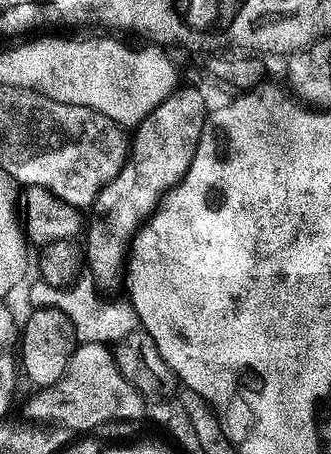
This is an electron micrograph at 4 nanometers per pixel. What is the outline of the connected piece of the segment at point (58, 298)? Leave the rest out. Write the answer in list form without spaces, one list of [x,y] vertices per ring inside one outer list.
[[[89,276],[79,277],[73,286],[67,286],[65,290],[52,288],[40,280],[34,280],[30,286],[30,306],[37,308],[39,306],[55,306],[68,320],[72,320],[75,339],[79,343],[83,342],[104,342],[107,344],[116,344],[128,332],[139,329],[138,317],[133,306],[129,301],[108,302],[102,304],[98,298],[99,289],[95,286],[93,278]]]

